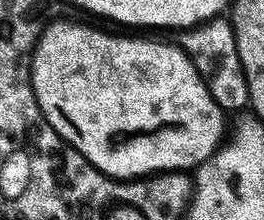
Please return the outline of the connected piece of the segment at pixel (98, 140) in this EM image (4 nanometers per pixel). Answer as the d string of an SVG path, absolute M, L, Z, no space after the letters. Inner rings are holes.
M57 20L54 24L46 23L42 27L41 36L37 39L37 47L33 49L31 75L33 93L39 102L41 113L47 118L49 125L61 135L61 139L68 147L83 154L83 158L87 158L87 162L91 162L102 174L112 176L114 180L131 180L154 174L196 169L198 164L202 164L208 156L212 156L221 147L223 137L226 135L224 116L226 113L223 111L214 89L213 92L209 89L212 87L201 77L199 70L195 70L188 54L173 42L164 44L161 40L140 40L137 36L112 36L111 33L100 32L99 29L92 28L89 24L76 24L73 20Z

